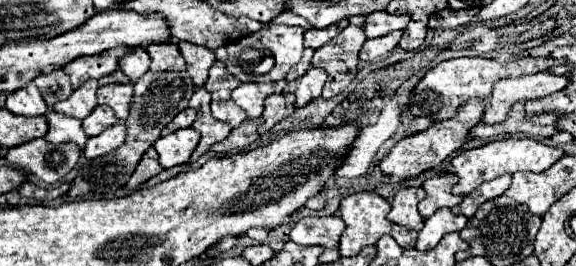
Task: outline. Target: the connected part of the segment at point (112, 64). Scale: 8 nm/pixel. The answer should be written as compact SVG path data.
M116 47L116 49L104 51L100 55L80 57L76 61L68 63L64 67L64 73L68 73L72 89L78 89L88 79L100 79L100 77L112 73L118 67L118 59L124 57L130 51L134 51L134 49L120 49L120 47Z

